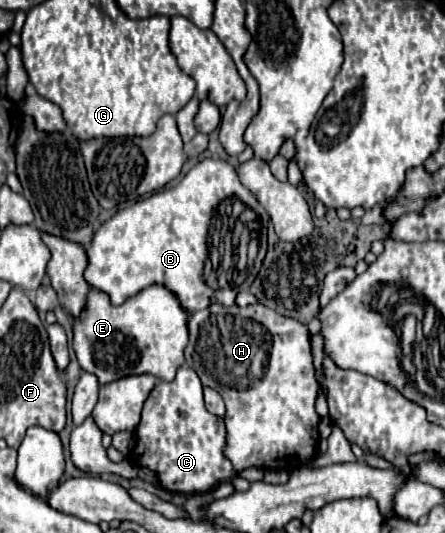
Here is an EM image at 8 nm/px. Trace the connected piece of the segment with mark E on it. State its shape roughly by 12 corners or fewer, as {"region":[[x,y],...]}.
{"region":[[165,285],[123,305],[91,289],[83,371],[111,383],[185,363],[189,311]]}

